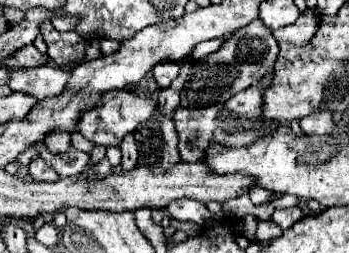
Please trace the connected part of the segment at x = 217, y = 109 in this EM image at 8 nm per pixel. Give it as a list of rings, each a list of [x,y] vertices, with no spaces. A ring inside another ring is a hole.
[[[267,74],[263,78],[263,82],[259,82],[257,86],[249,86],[249,90],[235,94],[225,104],[215,104],[215,106],[209,106],[209,108],[195,108],[195,110],[177,108],[175,126],[177,126],[177,132],[179,132],[181,160],[183,162],[203,160],[205,150],[211,142],[227,144],[227,146],[241,146],[241,140],[243,140],[243,144],[249,144],[257,136],[273,132],[273,130],[261,130],[261,126],[257,126],[257,114],[261,114],[261,90],[265,90],[265,86],[269,86],[269,78],[271,78],[271,74]]]

